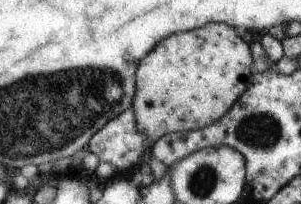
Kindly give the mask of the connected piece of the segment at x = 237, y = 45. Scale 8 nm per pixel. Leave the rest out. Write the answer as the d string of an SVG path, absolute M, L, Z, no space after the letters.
M210 23L208 27L200 27L188 33L176 33L164 39L164 43L160 43L160 47L156 47L156 51L152 51L152 55L148 55L148 59L139 64L138 73L135 75L138 83L132 109L136 115L136 127L146 139L140 170L147 171L153 145L164 135L180 131L197 131L224 118L247 92L248 87L252 86L253 75L250 65L252 53L248 43L242 41L238 33L224 23Z

